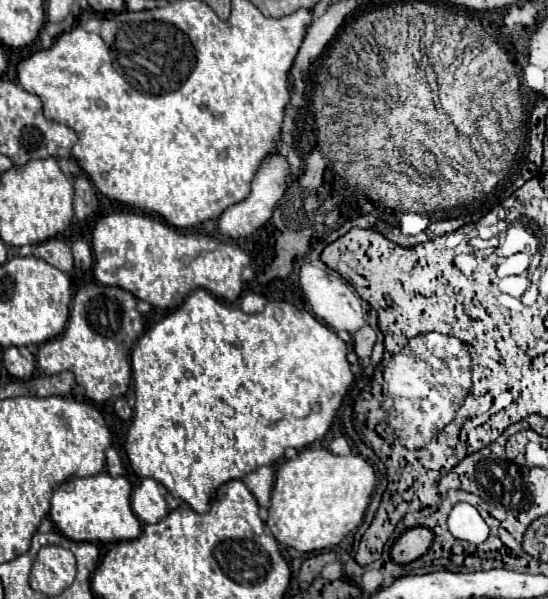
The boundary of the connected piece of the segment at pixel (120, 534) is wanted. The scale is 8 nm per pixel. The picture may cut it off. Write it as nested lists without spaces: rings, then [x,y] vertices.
[[[108,471],[92,477],[74,477],[64,481],[54,491],[50,517],[56,527],[72,541],[130,541],[142,531],[142,525],[130,507],[130,491],[132,487],[126,477],[112,477]]]

